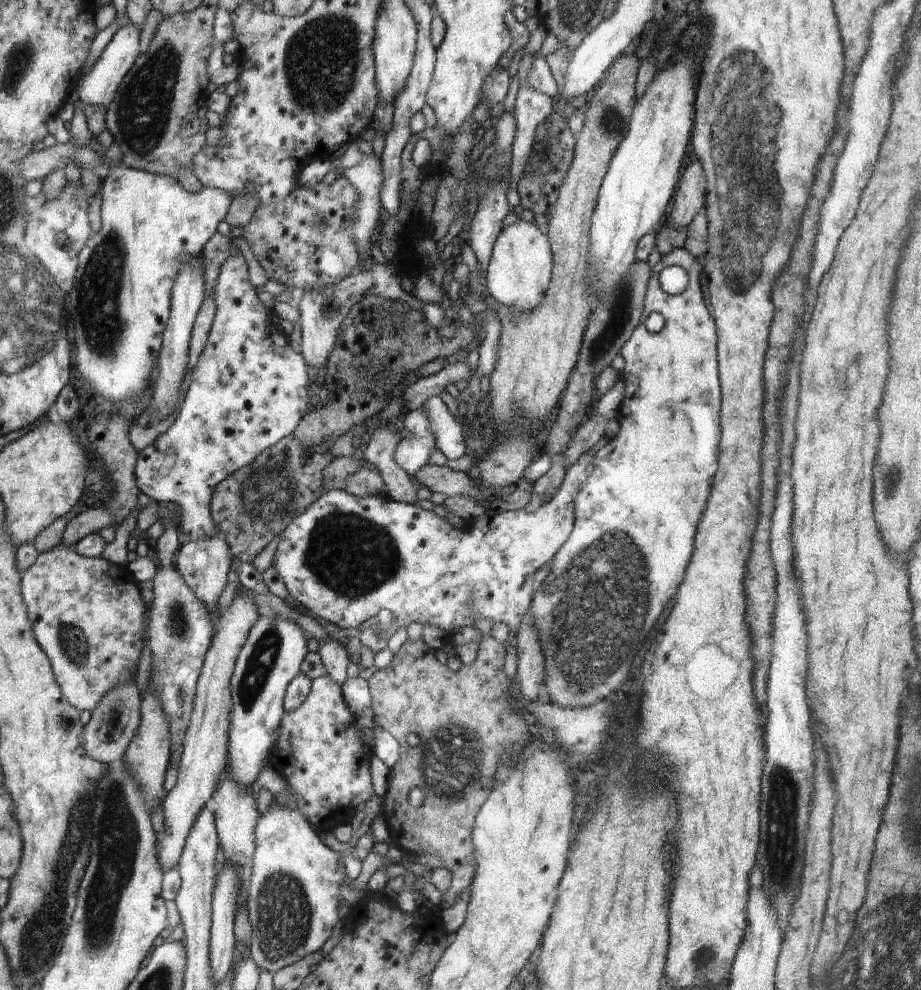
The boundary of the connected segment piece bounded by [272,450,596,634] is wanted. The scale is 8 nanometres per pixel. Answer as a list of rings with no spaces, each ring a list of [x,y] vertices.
[[[588,450],[586,454],[582,454],[572,466],[568,466],[565,472],[564,480],[558,489],[558,492],[546,503],[540,505],[535,512],[528,513],[522,510],[515,511],[495,511],[490,514],[485,514],[482,517],[469,520],[464,528],[455,528],[450,524],[446,518],[438,516],[434,511],[429,511],[418,507],[413,504],[406,504],[405,502],[396,502],[390,499],[388,496],[380,494],[379,496],[370,496],[366,498],[356,497],[349,494],[345,490],[334,489],[326,493],[316,502],[313,502],[307,509],[294,518],[288,525],[288,528],[280,535],[280,540],[272,558],[272,564],[276,566],[276,572],[278,576],[282,578],[288,594],[294,600],[298,600],[300,604],[304,604],[314,616],[320,616],[322,620],[326,622],[334,623],[340,629],[346,628],[358,628],[360,624],[364,624],[369,618],[377,616],[380,610],[390,610],[393,614],[395,622],[399,626],[408,626],[412,622],[418,622],[422,626],[430,624],[430,626],[436,626],[440,628],[442,632],[453,634],[456,630],[460,630],[462,626],[474,627],[474,622],[478,616],[490,620],[493,624],[498,622],[504,622],[508,626],[509,632],[516,633],[520,622],[524,620],[529,611],[534,590],[536,589],[536,581],[534,580],[534,574],[540,566],[544,566],[546,562],[550,562],[554,558],[554,555],[562,546],[564,542],[568,540],[568,536],[572,532],[575,516],[574,516],[574,496],[582,490],[588,476],[592,474],[594,470],[594,455],[596,452]]]

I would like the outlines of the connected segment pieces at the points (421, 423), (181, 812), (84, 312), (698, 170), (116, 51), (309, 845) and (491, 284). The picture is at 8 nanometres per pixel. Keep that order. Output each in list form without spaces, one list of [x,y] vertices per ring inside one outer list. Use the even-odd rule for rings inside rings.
[[[424,410],[404,411],[406,438],[401,439],[394,452],[394,462],[414,480],[415,475],[428,463],[436,449],[436,440]]]
[[[238,594],[232,600],[232,606],[224,610],[224,614],[214,618],[216,632],[196,682],[196,696],[194,696],[190,724],[184,736],[177,782],[162,802],[164,830],[156,833],[156,840],[158,840],[156,856],[163,873],[178,866],[186,838],[192,830],[191,826],[194,826],[194,818],[200,814],[200,808],[204,808],[205,804],[212,800],[214,786],[220,780],[218,776],[222,776],[222,772],[226,770],[231,714],[231,678],[236,659],[248,638],[248,632],[256,624],[259,616],[252,594]]]
[[[122,162],[117,166],[110,168],[110,173],[102,180],[100,184],[100,197],[101,197],[101,226],[98,234],[90,236],[89,243],[86,248],[82,248],[81,256],[78,259],[78,270],[76,282],[73,288],[66,294],[68,298],[67,308],[72,316],[72,335],[74,336],[74,362],[76,368],[80,370],[82,378],[94,388],[94,392],[102,398],[102,401],[124,402],[130,398],[140,398],[144,394],[144,390],[148,388],[148,378],[152,374],[154,368],[154,357],[159,354],[162,344],[164,328],[170,318],[170,292],[174,286],[176,276],[182,270],[182,254],[194,255],[202,250],[203,246],[208,242],[208,239],[218,230],[217,226],[226,218],[228,208],[230,208],[231,197],[215,187],[203,187],[198,192],[186,192],[178,180],[174,176],[162,176],[162,174],[152,174],[148,171],[140,171],[138,169],[128,168]]]
[[[699,160],[686,168],[675,195],[668,220],[675,228],[687,228],[695,214],[705,206],[706,176]]]
[[[132,22],[120,27],[112,37],[112,40],[106,45],[98,60],[93,64],[89,73],[77,85],[76,90],[79,95],[79,101],[85,107],[96,106],[97,115],[103,115],[108,104],[112,102],[122,78],[134,66],[136,58],[140,55],[140,46],[138,45],[140,43],[140,32],[141,29],[136,28]]]
[[[271,806],[266,814],[260,815],[256,826],[256,848],[252,858],[252,876],[246,890],[248,920],[252,928],[249,951],[262,971],[275,973],[281,968],[296,964],[310,954],[318,952],[328,938],[339,919],[341,887],[346,881],[346,872],[339,864],[343,857],[332,851],[320,841],[318,831],[308,824],[308,820],[298,812],[284,806]]]
[[[530,221],[515,222],[501,230],[494,242],[486,272],[487,292],[490,301],[502,306],[528,312],[536,308],[551,280],[553,268],[551,244],[545,231]]]

